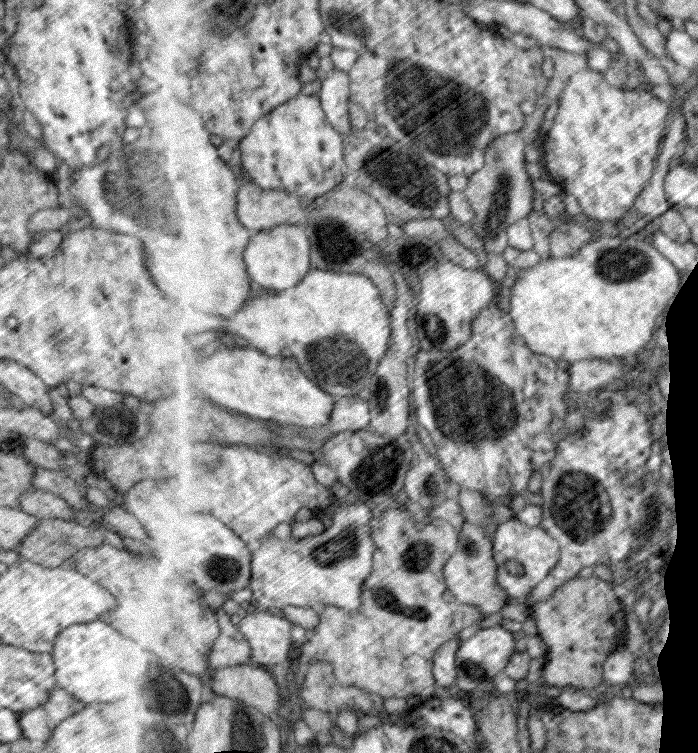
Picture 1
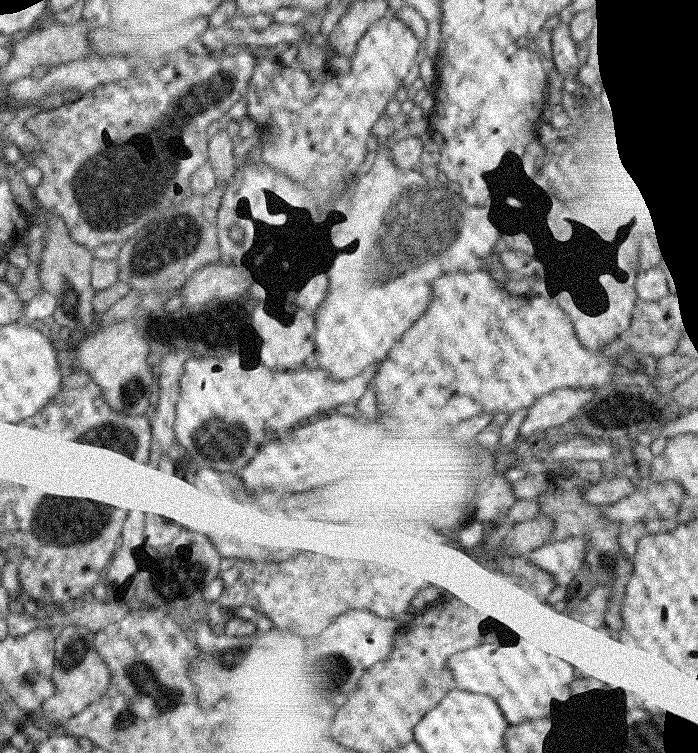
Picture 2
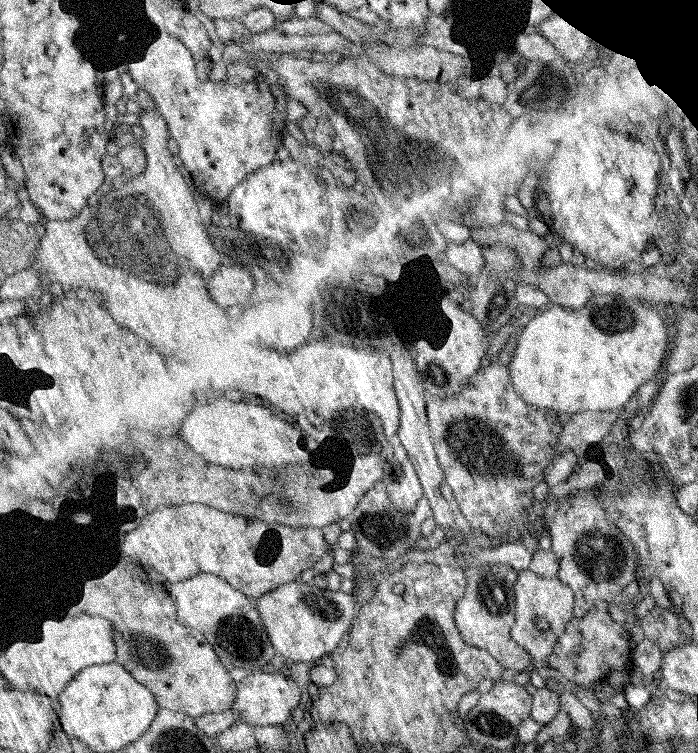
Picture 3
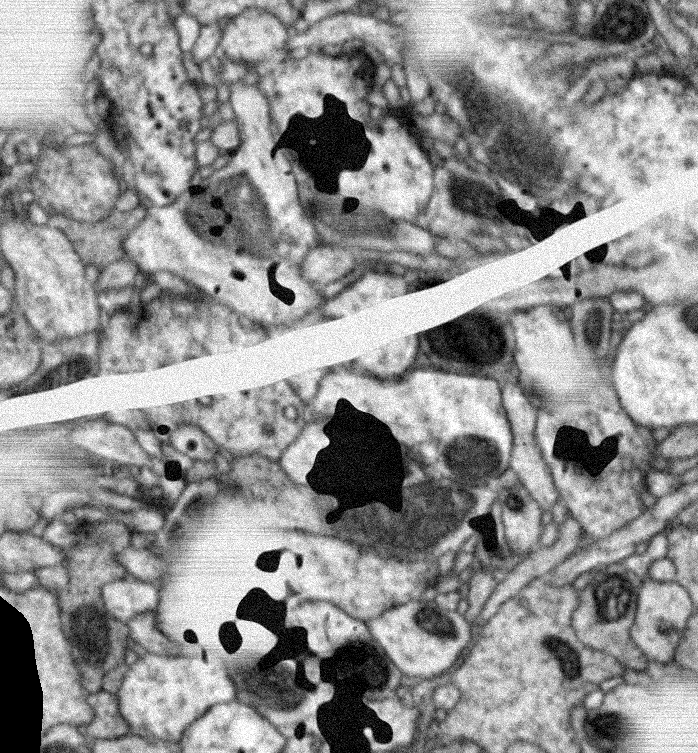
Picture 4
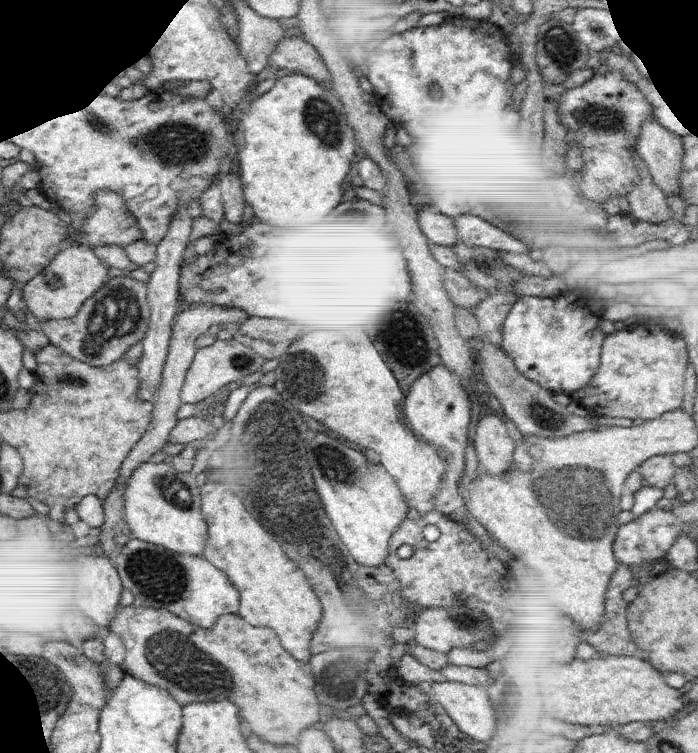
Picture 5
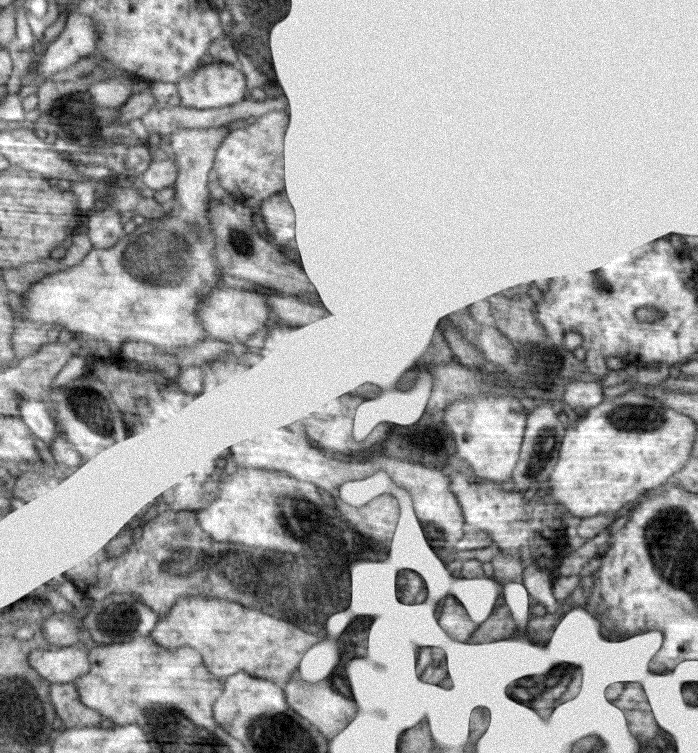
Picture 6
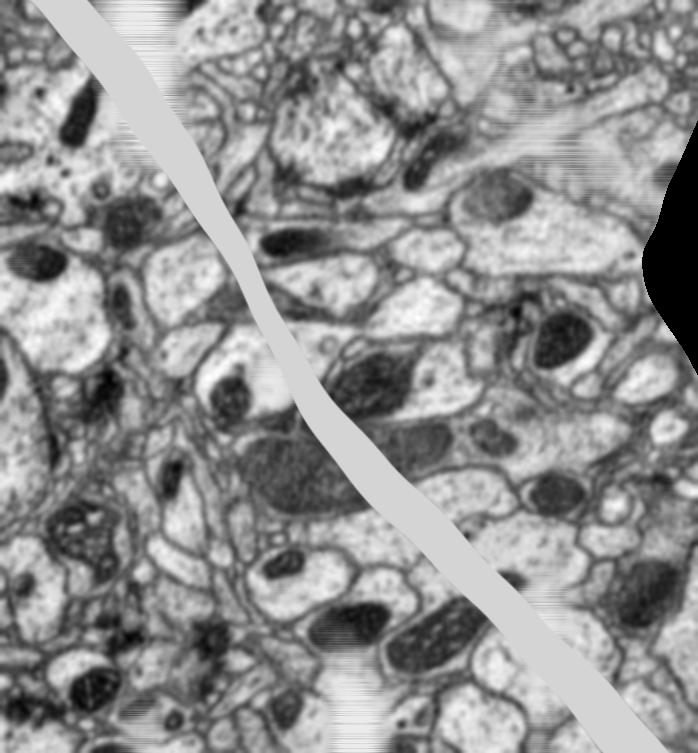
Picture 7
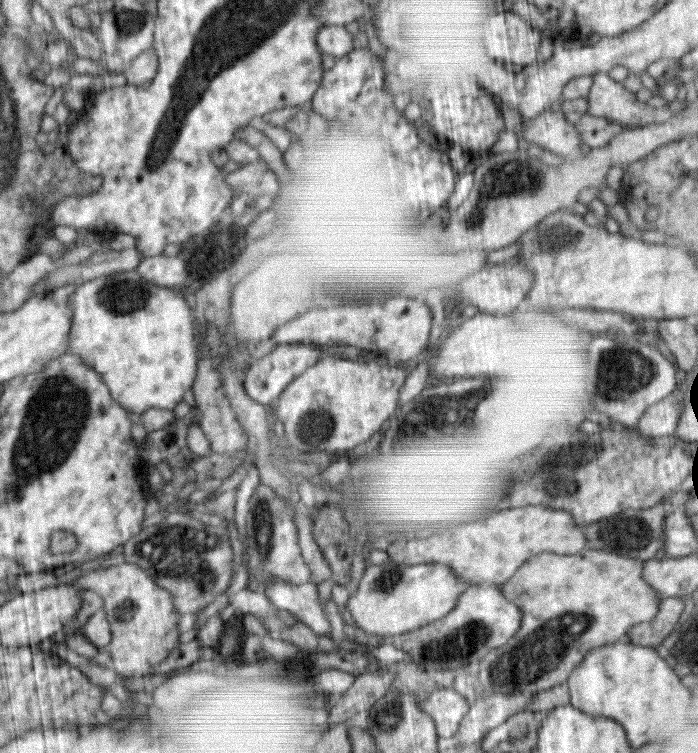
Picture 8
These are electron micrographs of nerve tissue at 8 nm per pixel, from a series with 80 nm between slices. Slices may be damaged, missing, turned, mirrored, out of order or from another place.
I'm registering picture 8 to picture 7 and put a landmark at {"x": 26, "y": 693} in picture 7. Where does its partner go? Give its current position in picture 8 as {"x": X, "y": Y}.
{"x": 127, "y": 716}

